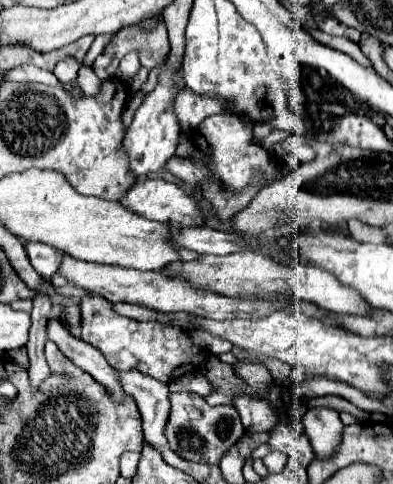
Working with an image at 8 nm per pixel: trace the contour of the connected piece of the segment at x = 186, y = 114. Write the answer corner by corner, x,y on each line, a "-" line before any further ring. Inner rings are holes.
189,87
183,89
177,97
175,97
175,113
177,119
181,123
183,131
195,129
207,115
215,115
215,113
223,113
223,107
219,103
219,99
203,99
197,97

